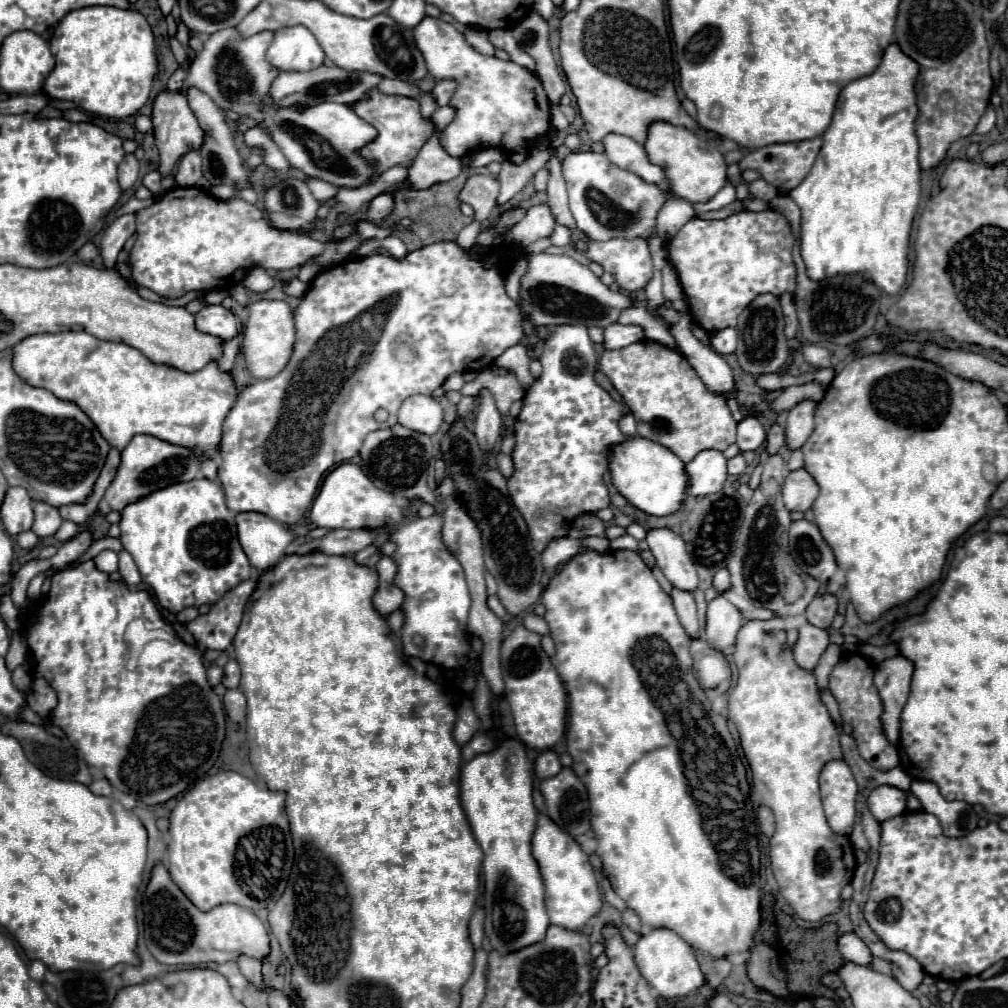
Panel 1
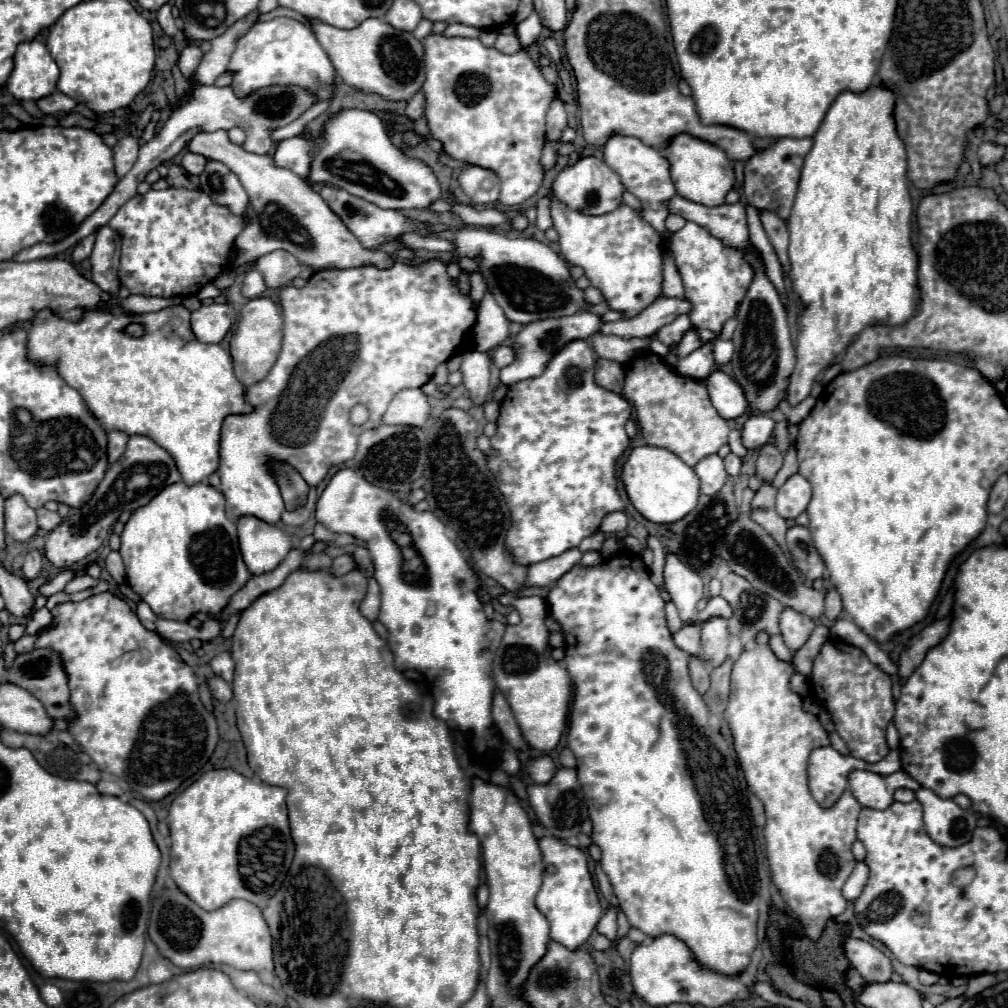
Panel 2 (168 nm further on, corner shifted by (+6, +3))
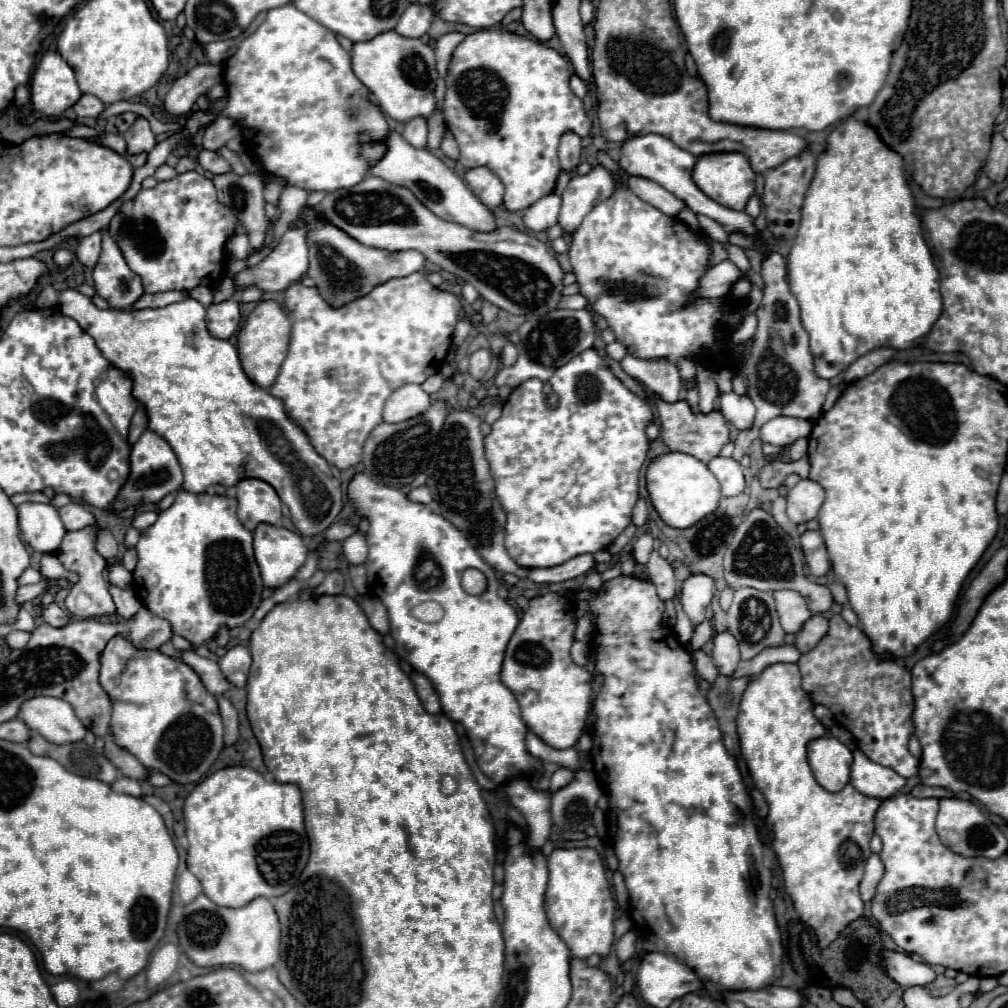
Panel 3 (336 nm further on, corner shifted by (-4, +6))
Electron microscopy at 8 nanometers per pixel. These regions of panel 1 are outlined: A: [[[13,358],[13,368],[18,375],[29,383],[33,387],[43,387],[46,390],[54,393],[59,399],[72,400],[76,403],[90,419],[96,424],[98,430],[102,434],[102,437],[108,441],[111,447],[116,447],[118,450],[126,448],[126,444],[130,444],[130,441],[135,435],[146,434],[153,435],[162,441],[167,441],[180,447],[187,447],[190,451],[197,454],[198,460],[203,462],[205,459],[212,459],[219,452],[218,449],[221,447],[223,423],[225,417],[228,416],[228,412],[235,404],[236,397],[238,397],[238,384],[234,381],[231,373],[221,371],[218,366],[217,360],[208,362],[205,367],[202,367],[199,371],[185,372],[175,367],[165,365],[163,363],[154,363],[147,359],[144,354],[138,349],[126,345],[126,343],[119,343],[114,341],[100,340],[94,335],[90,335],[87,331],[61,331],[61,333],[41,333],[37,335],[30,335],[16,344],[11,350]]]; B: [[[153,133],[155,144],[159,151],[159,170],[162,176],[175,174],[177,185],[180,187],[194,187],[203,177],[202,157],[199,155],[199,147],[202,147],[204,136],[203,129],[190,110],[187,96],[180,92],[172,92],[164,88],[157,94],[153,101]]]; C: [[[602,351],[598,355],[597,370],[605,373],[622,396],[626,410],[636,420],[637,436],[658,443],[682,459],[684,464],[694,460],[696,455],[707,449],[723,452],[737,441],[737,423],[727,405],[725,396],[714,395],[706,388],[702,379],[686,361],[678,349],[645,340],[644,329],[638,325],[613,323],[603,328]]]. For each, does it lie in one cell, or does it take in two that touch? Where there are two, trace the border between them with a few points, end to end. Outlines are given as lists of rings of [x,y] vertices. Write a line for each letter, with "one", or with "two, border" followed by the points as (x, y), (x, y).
A: one
B: two, border (198, 150), (193, 149), (186, 152), (178, 160), (174, 172)
C: two, border (644, 340), (620, 348), (602, 349)

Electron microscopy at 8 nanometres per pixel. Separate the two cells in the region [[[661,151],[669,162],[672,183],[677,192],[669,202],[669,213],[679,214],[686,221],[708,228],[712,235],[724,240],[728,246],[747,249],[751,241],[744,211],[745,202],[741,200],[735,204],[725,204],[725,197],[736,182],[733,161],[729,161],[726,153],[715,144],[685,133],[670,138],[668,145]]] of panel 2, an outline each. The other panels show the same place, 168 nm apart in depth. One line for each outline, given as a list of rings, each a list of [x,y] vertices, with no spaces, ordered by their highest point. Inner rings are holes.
[[[681,133],[670,138],[668,145],[661,148],[661,151],[669,162],[672,183],[678,196],[709,207],[725,203],[725,197],[729,190],[733,190],[736,178],[733,161],[729,161],[721,148],[690,134]]]
[[[674,195],[669,202],[669,213],[679,214],[686,221],[708,228],[712,235],[724,240],[728,246],[740,249],[747,249],[751,245],[744,209],[744,200],[709,207]]]

